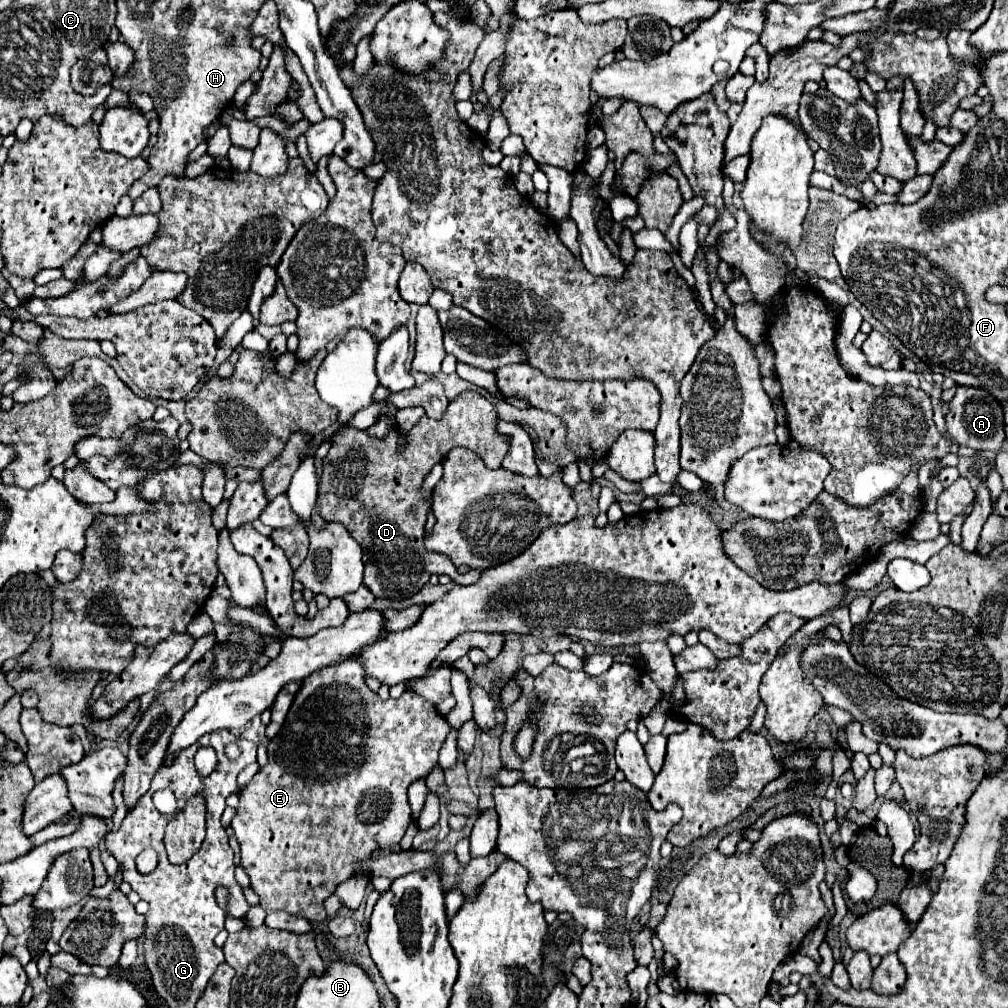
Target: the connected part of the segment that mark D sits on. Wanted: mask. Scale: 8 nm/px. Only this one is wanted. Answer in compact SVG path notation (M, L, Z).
M467 390L449 402L443 420L433 420L429 416L419 418L407 434L403 452L397 452L397 442L401 438L397 430L385 440L371 438L365 430L357 428L345 428L337 434L325 456L317 502L321 506L321 516L327 522L349 526L353 538L363 546L363 586L377 598L409 598L429 582L431 574L447 574L459 584L473 584L479 580L479 570L471 570L467 576L459 574L445 554L431 552L423 546L423 528L431 510L431 500L423 496L421 486L431 468L457 446L473 450L489 468L501 468L509 442L507 436L495 430L495 422L495 406L481 394Z

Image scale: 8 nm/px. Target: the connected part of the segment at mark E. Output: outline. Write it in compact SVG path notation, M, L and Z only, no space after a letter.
M345 660L345 662L335 664L335 666L325 666L323 670L315 670L315 674L309 674L303 680L301 690L297 692L297 696L295 696L295 700L291 704L291 710L289 710L289 714L285 718L283 728L267 744L269 762L263 768L259 768L259 772L251 778L251 782L247 786L243 786L239 790L239 806L237 806L237 814L235 814L233 822L231 822L235 838L237 838L239 846L241 846L241 864L243 864L245 872L251 878L251 888L261 896L261 906L267 912L271 912L271 910L287 910L291 914L305 916L309 922L325 922L327 912L325 912L323 902L335 892L335 888L341 882L345 882L347 878L351 878L359 870L359 866L369 860L369 856L375 850L391 848L391 846L401 842L407 826L411 824L411 808L409 808L409 800L407 800L407 788L415 780L427 778L427 774L437 764L439 750L441 750L441 746L443 746L449 732L451 732L451 726L447 724L445 716L441 716L437 712L437 706L433 702L423 700L419 694L415 694L411 690L405 690L403 696L397 698L397 700L395 698L381 700L365 684L363 668L355 660Z

